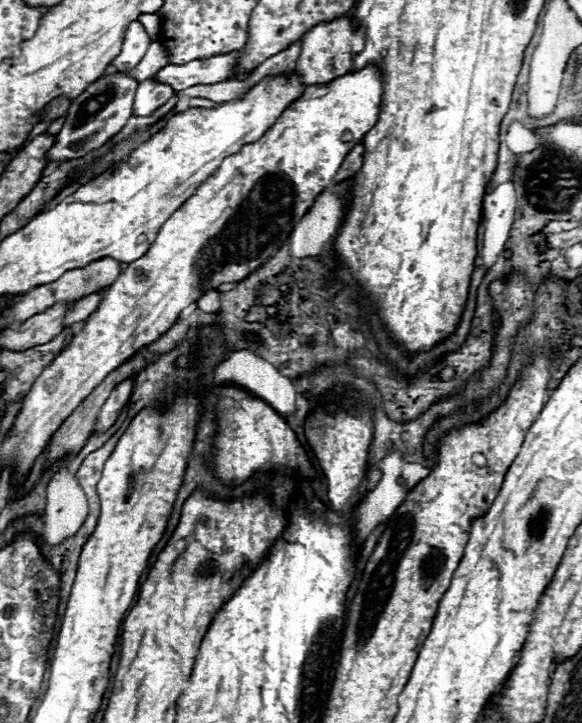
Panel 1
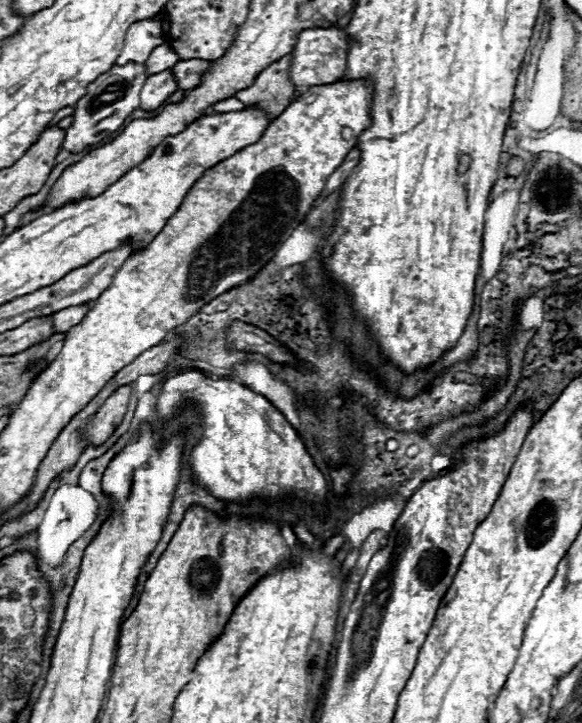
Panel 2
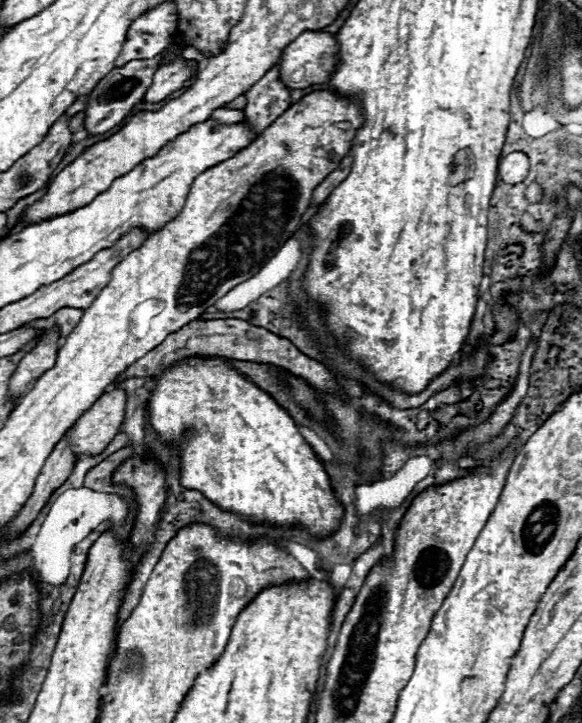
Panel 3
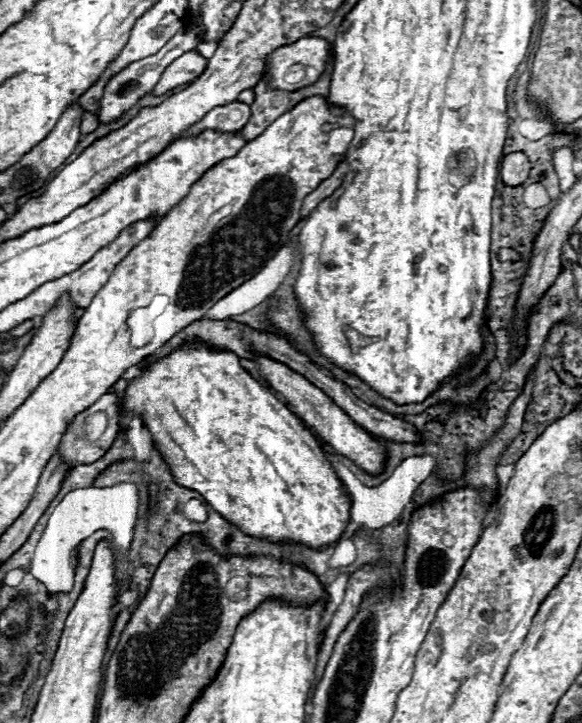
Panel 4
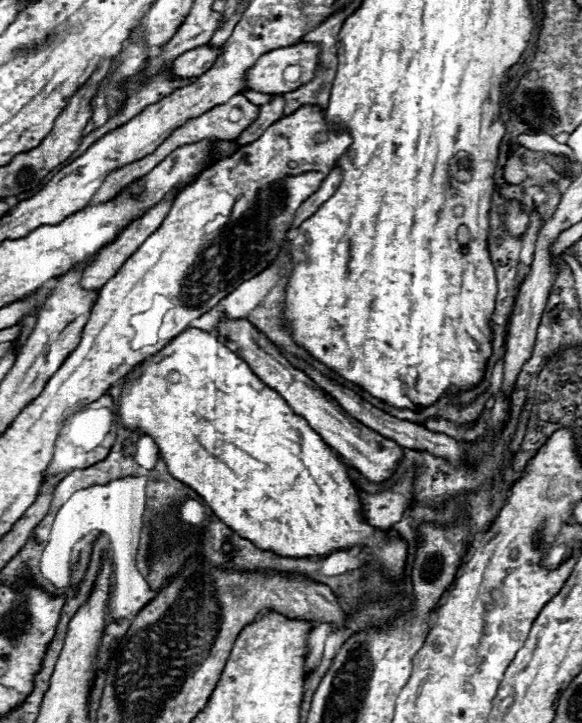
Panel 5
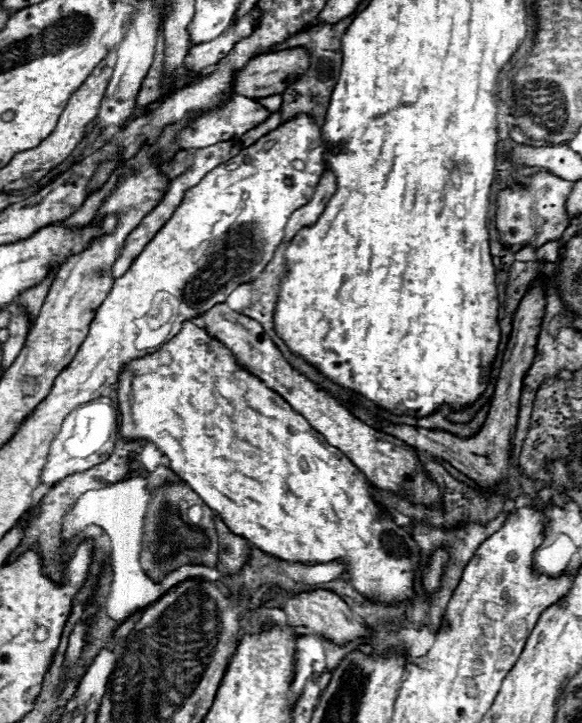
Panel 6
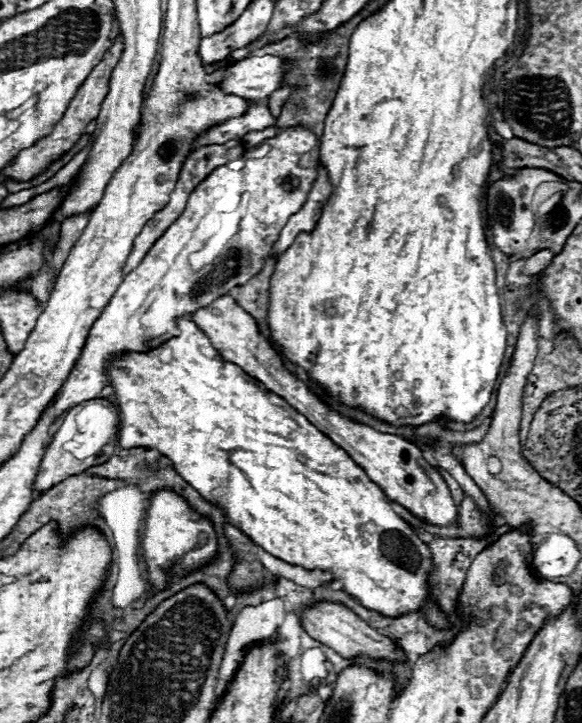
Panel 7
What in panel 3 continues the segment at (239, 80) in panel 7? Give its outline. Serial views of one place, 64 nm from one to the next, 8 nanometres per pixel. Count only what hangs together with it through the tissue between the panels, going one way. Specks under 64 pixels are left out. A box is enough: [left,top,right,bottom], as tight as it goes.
[278,32,338,88]

